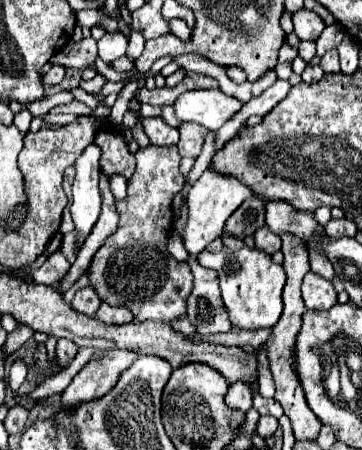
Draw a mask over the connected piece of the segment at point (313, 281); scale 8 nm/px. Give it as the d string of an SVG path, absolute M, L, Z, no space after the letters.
M309 272L301 286L307 310L329 310L337 304L337 292L329 280Z

